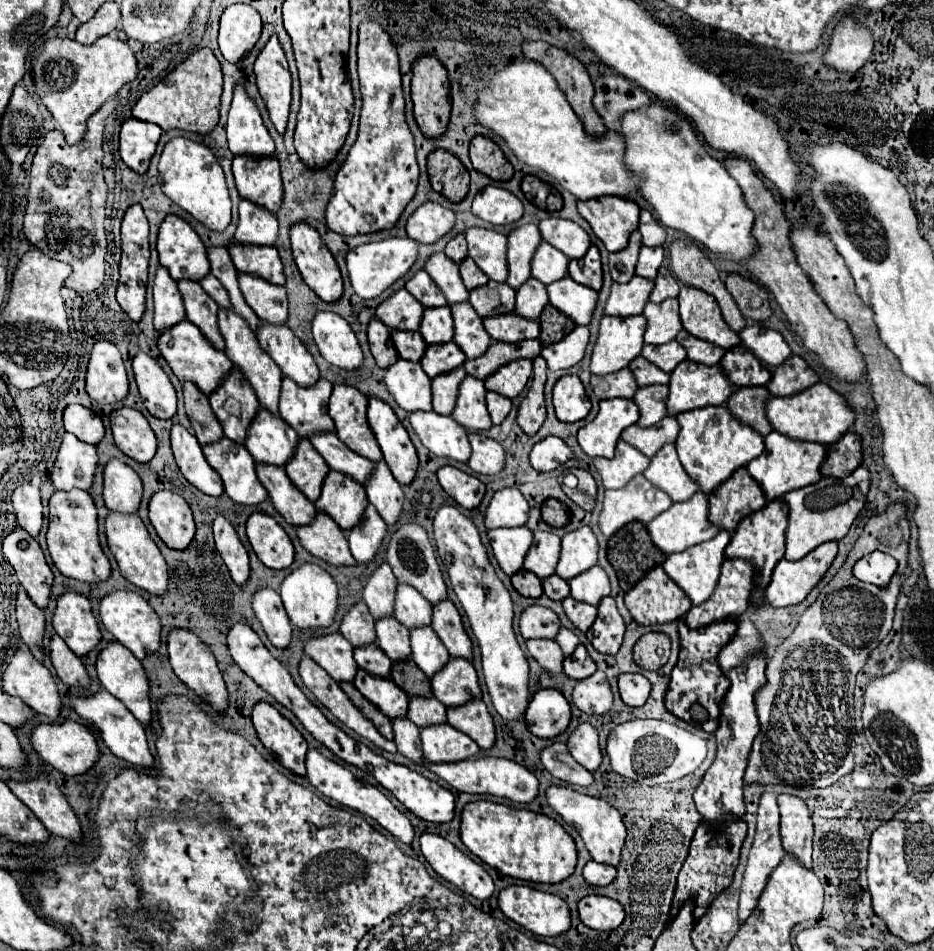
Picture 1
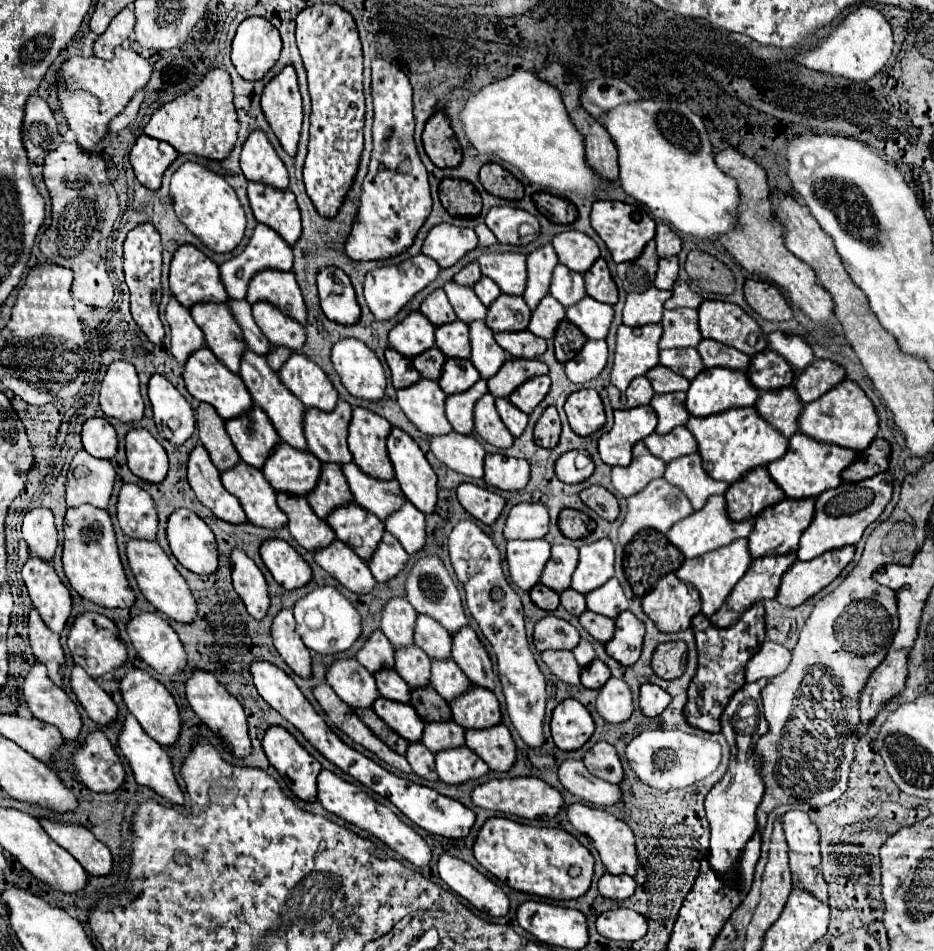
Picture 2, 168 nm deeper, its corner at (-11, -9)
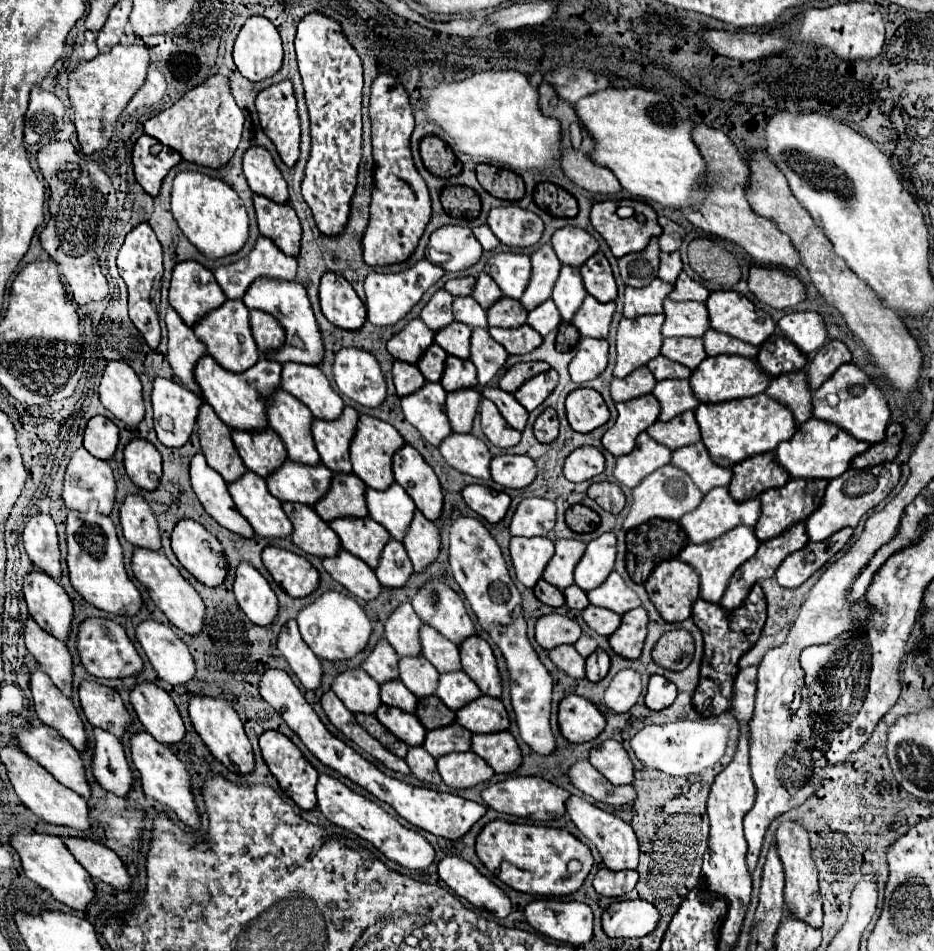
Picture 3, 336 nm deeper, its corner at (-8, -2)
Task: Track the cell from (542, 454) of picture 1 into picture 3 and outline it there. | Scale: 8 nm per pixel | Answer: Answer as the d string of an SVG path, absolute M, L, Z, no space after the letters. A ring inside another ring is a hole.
M579 447L573 453L569 453L563 463L563 475L573 483L587 481L599 475L603 469L605 459L595 447Z

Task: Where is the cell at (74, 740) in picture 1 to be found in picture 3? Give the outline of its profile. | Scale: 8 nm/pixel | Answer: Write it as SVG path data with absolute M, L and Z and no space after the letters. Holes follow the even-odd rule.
M95 727L93 733L95 733L93 767L91 767L93 775L103 789L123 797L133 785L133 773L127 765L123 745L115 735L99 727Z

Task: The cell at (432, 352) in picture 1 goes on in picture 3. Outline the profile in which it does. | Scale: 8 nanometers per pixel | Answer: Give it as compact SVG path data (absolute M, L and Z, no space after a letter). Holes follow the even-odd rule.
M447 357L443 377L439 381L445 391L457 391L457 389L467 389L477 385L477 375L475 367L469 359L457 359L457 357Z

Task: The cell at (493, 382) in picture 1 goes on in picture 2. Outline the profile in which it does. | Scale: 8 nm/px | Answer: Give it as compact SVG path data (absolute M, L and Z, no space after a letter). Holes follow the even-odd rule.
M536 376L536 378L524 382L524 386L518 386L508 398L516 408L520 408L526 414L532 414L532 410L544 400L548 390L550 390L550 378Z

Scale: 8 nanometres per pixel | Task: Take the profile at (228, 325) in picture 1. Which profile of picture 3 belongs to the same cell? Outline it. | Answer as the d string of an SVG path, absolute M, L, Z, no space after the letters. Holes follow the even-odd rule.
M277 389L267 403L267 419L269 427L277 431L277 435L285 443L291 461L307 465L319 463L319 453L311 437L313 415L305 407L305 403L297 401L287 391Z

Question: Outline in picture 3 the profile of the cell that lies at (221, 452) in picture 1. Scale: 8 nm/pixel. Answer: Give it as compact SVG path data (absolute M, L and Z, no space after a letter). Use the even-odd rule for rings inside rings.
M245 471L237 481L227 485L239 513L251 523L257 535L263 537L287 537L293 527L281 509L281 501L275 499L265 479L253 471Z

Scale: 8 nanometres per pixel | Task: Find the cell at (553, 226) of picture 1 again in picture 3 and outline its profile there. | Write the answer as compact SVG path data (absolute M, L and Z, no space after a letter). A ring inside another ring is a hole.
M573 225L557 229L551 237L551 243L559 261L571 267L581 267L591 255L597 253L599 247L593 235Z

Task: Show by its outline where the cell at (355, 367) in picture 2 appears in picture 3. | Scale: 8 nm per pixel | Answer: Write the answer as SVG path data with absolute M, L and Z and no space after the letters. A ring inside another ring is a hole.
M357 347L339 349L333 375L339 391L365 407L377 407L385 399L385 377L375 355L369 351Z

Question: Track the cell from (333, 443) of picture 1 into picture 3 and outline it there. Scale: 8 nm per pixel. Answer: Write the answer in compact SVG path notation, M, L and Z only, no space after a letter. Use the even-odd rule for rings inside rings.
M397 483L385 491L375 491L369 487L365 491L365 503L369 517L381 523L391 533L391 537L401 541L405 527L409 527L409 519L413 519L415 511L415 503L409 499L409 495Z

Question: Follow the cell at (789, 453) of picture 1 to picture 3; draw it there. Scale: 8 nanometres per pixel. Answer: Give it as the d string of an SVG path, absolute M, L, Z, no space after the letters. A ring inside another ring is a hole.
M811 417L809 421L797 427L795 435L789 441L783 441L777 447L775 455L777 455L777 463L793 479L835 479L849 467L851 459L861 455L867 447L869 443L861 443L853 439L847 431L841 431L841 427L837 429L831 423Z

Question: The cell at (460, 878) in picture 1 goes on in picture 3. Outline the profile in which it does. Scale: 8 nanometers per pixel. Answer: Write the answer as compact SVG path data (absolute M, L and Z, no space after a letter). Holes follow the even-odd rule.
M445 857L439 861L439 877L445 881L459 897L467 899L475 907L489 909L497 917L507 917L511 911L511 901L507 893L481 875L469 861L461 857Z

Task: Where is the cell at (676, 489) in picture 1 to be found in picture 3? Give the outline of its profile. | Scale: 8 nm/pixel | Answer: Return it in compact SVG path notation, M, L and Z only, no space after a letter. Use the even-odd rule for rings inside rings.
M701 441L675 449L671 457L671 465L685 471L701 493L707 493L731 481L731 469L715 465Z

